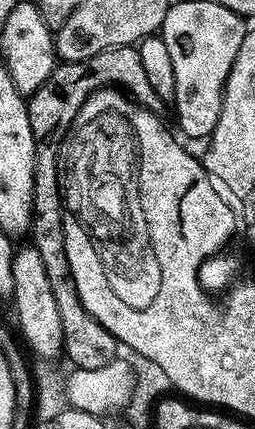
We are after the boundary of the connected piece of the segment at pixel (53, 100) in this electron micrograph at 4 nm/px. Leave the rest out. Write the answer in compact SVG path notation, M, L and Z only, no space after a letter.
M135 45L120 46L98 52L97 55L81 62L61 61L52 75L27 99L28 119L34 124L41 120L48 124L63 122L71 124L75 122L76 113L88 97L95 90L108 87L127 92L139 105L151 112L155 111L157 109L155 106L161 105L162 102L162 99L156 95L156 90L150 88L150 80L146 80L146 70L142 68L139 49Z

